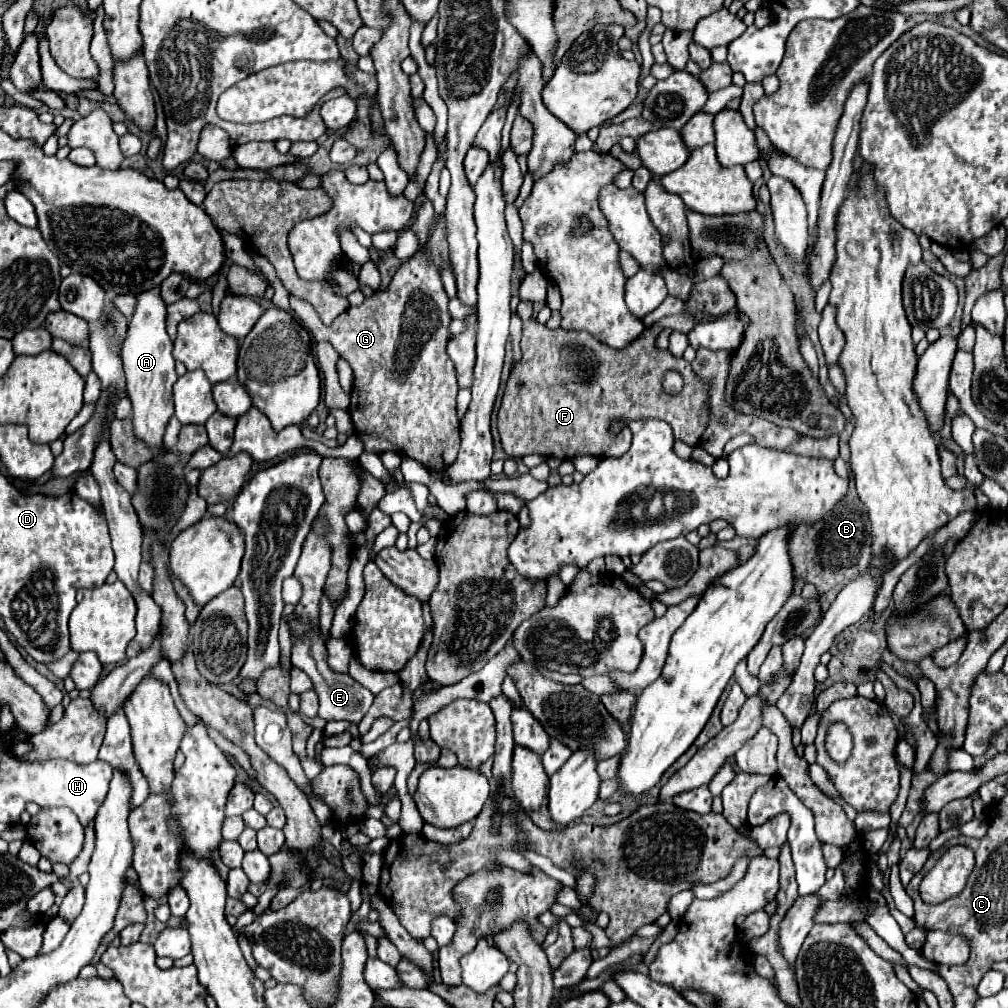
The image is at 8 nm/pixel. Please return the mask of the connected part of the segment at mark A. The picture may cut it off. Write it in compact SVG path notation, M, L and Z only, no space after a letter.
M143 291L137 297L137 309L129 321L127 339L123 343L123 363L127 375L127 395L133 403L133 435L151 449L159 447L165 427L173 417L173 393L171 387L177 381L173 343L165 331L165 303L155 291Z

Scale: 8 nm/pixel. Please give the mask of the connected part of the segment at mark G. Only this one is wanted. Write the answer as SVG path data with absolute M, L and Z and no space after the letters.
M415 253L411 259L413 261L403 263L385 291L377 291L359 307L349 307L329 327L321 323L309 303L303 303L295 297L289 297L289 303L291 311L301 319L307 331L311 331L317 341L331 341L335 351L351 365L355 383L347 411L353 421L355 435L363 441L365 451L377 455L397 453L401 457L417 459L429 471L445 473L455 463L459 451L459 417L455 409L455 395L459 387L455 379L455 367L445 351L449 339L447 327L451 321L447 311L449 297L443 289L439 271L431 267L429 259L421 253Z

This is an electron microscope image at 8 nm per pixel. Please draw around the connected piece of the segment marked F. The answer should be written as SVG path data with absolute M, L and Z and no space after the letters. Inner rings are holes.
M521 301L517 313L523 321L523 357L511 371L497 415L501 445L509 457L517 459L529 453L559 459L573 455L619 457L630 448L632 434L623 429L619 437L609 437L607 425L617 417L661 419L673 427L677 439L691 447L699 443L707 427L705 387L695 379L685 359L677 359L657 347L661 323L647 327L625 349L613 349L587 331L553 331L541 325L535 319L531 301ZM667 369L679 371L685 379L679 395L661 391L661 377Z

